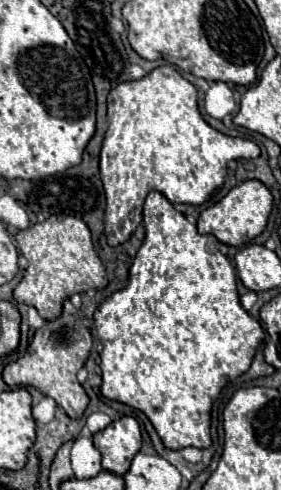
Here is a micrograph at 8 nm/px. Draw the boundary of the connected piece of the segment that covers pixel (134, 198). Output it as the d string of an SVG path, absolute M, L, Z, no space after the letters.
M163 64L151 70L141 80L117 84L107 96L107 120L109 120L109 128L105 132L103 146L101 146L99 170L101 170L101 180L107 196L105 236L109 246L123 244L135 232L135 228L141 224L143 200L151 190L161 192L165 198L171 200L171 204L183 202L183 204L201 206L223 186L229 158L237 160L237 158L259 156L259 146L255 142L225 136L219 130L211 128L201 118L197 108L195 86L187 82L171 64Z

